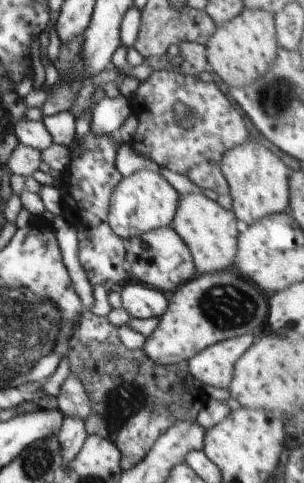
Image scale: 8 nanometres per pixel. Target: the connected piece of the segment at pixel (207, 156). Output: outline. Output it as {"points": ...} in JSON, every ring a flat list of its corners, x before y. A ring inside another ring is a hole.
{"points":[[150,71,129,100,138,119,131,143,137,155,155,161,160,168,186,175,200,189,211,189,219,195,229,194,229,185,221,173,221,162,227,147,233,147,233,143,225,145,225,141,243,141,245,144,250,135,243,117,215,82,203,82,199,76,181,72],[183,90,195,94,191,107,177,101,177,91]]}

